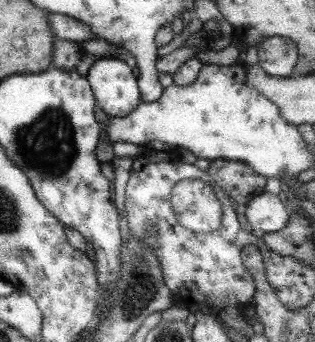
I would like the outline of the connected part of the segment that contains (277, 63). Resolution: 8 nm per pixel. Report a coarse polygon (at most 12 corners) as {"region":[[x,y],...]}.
{"region":[[268,37],[257,49],[265,74],[286,78],[298,47],[291,38]]}

